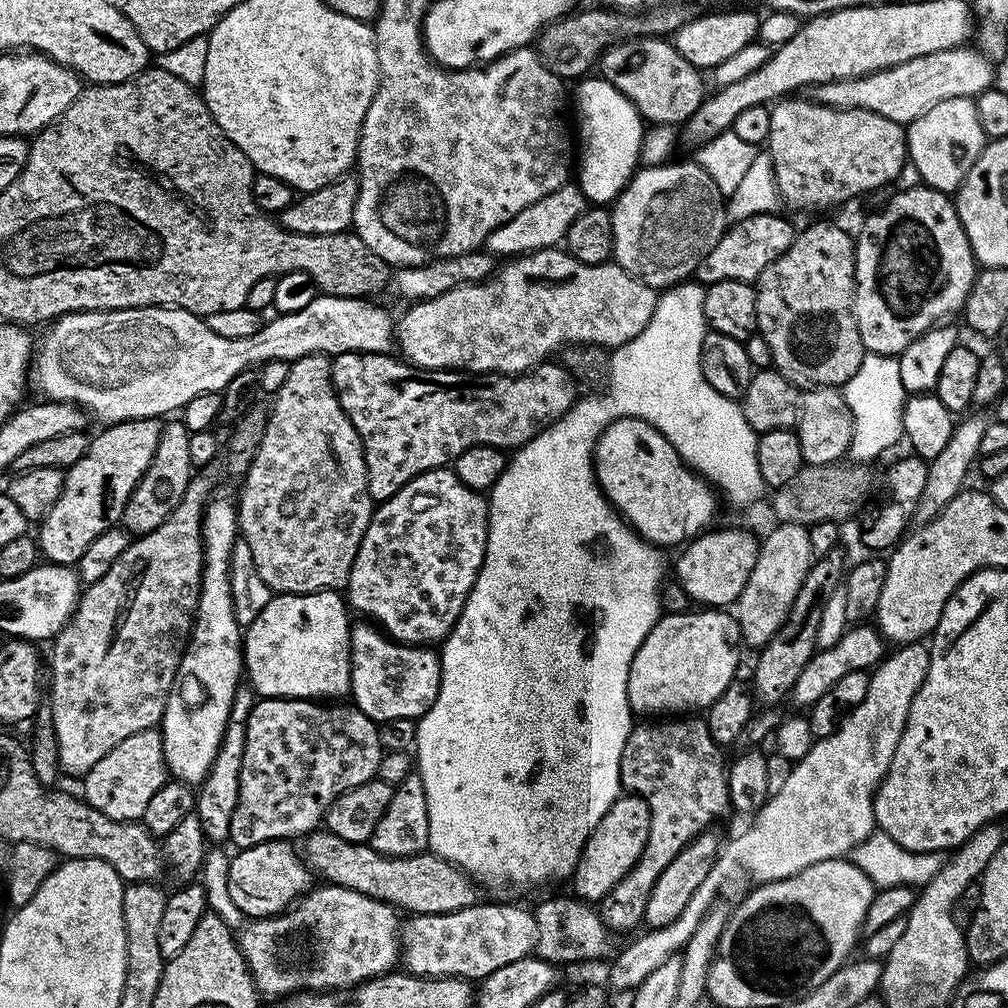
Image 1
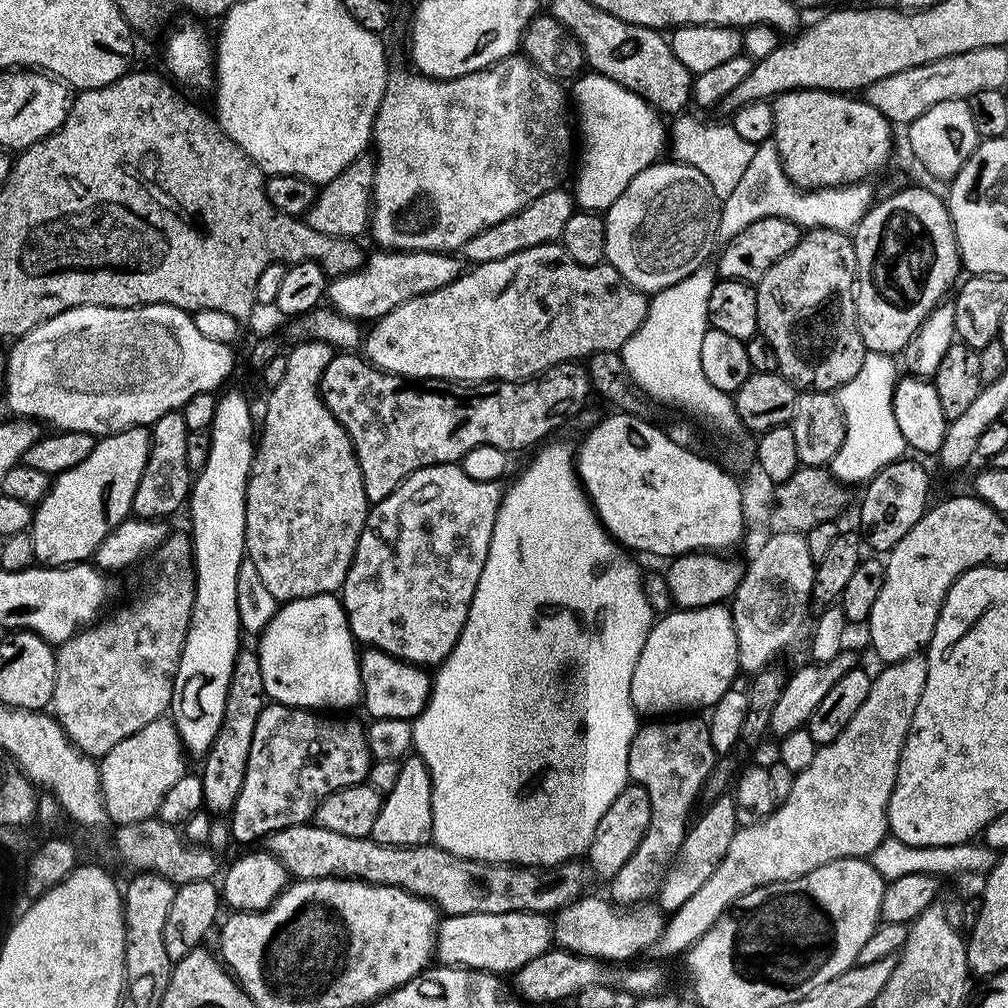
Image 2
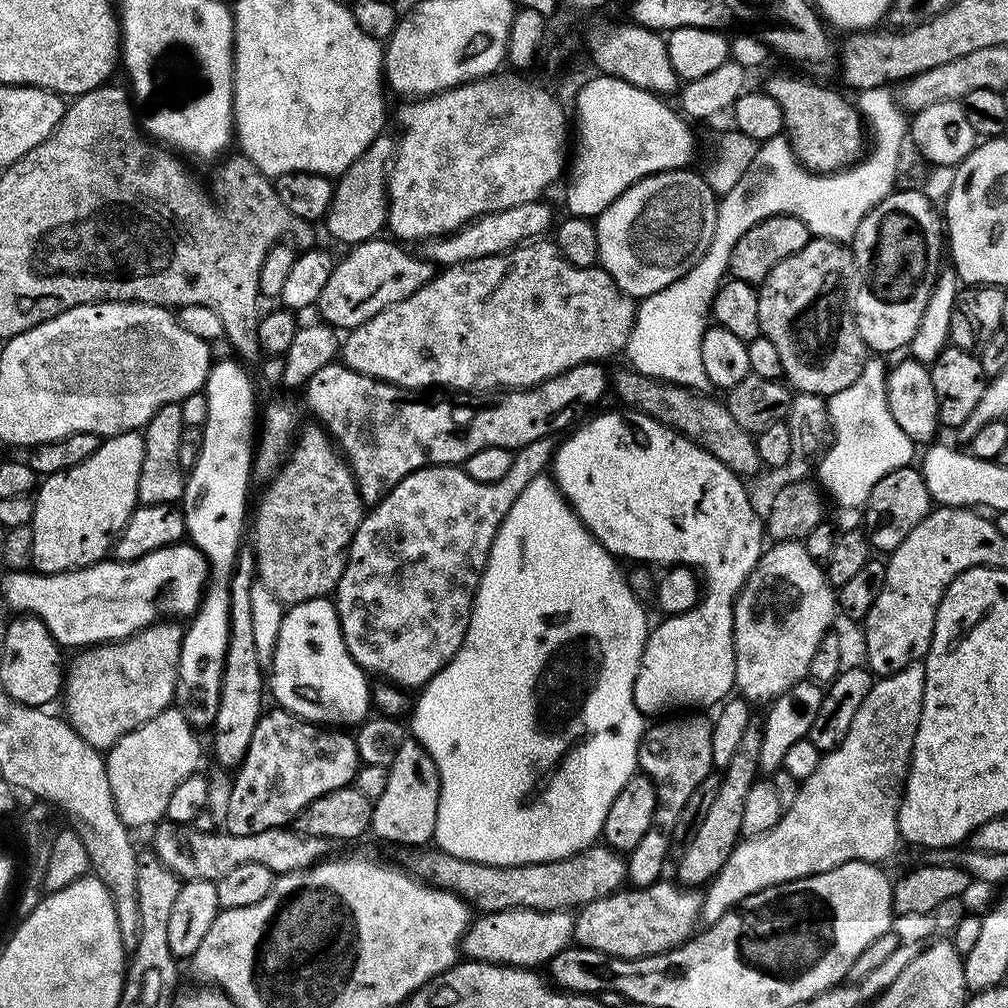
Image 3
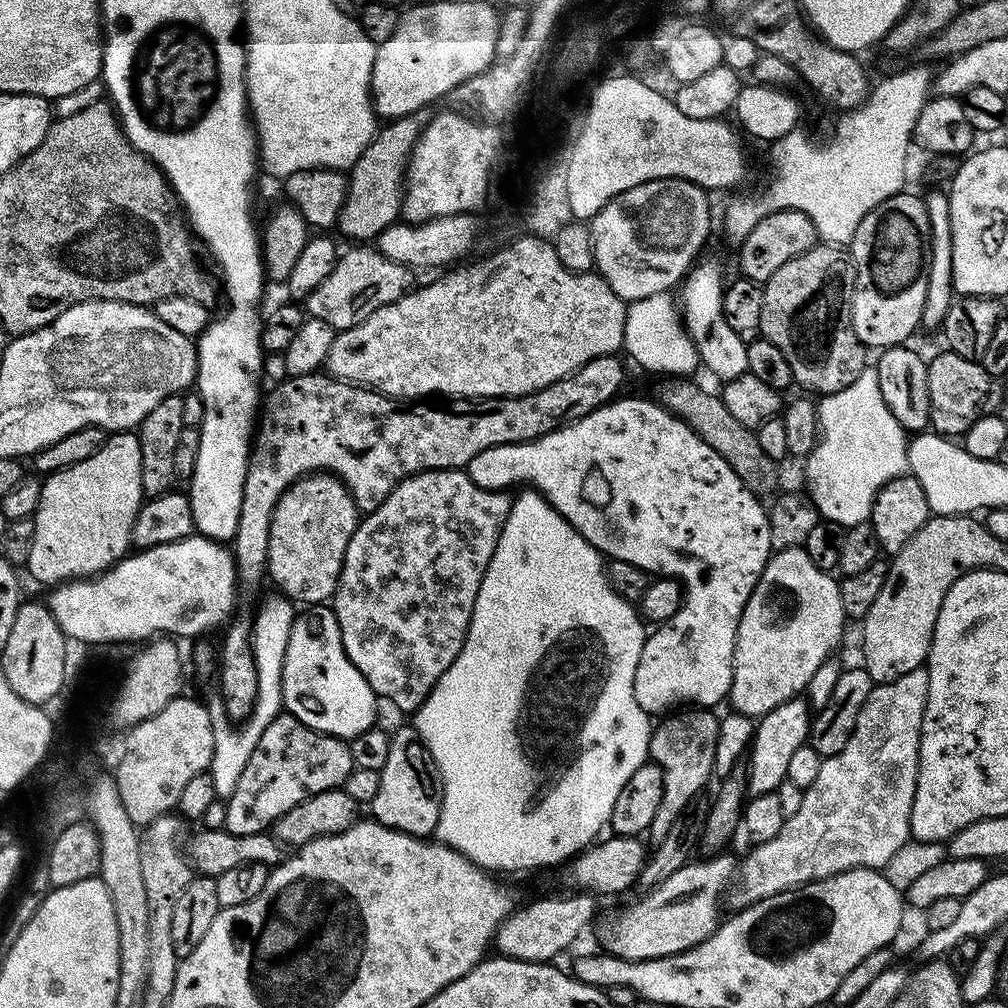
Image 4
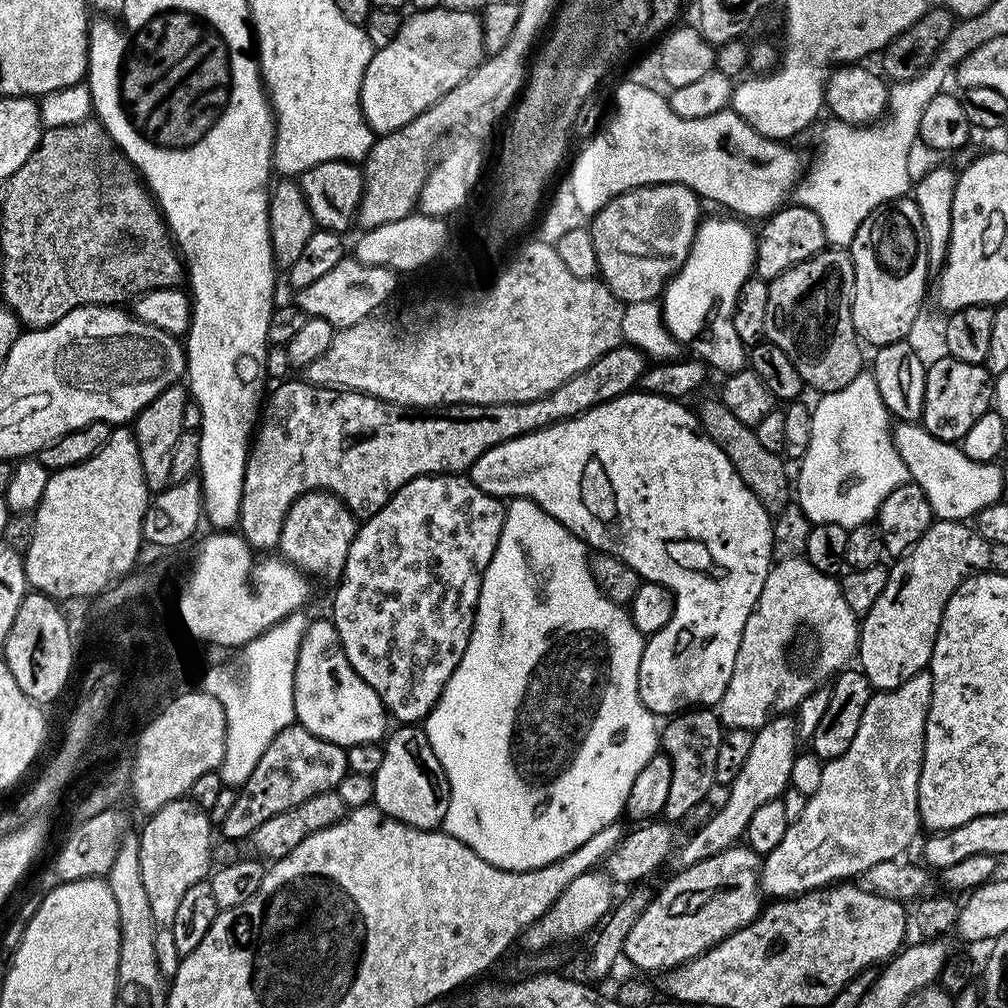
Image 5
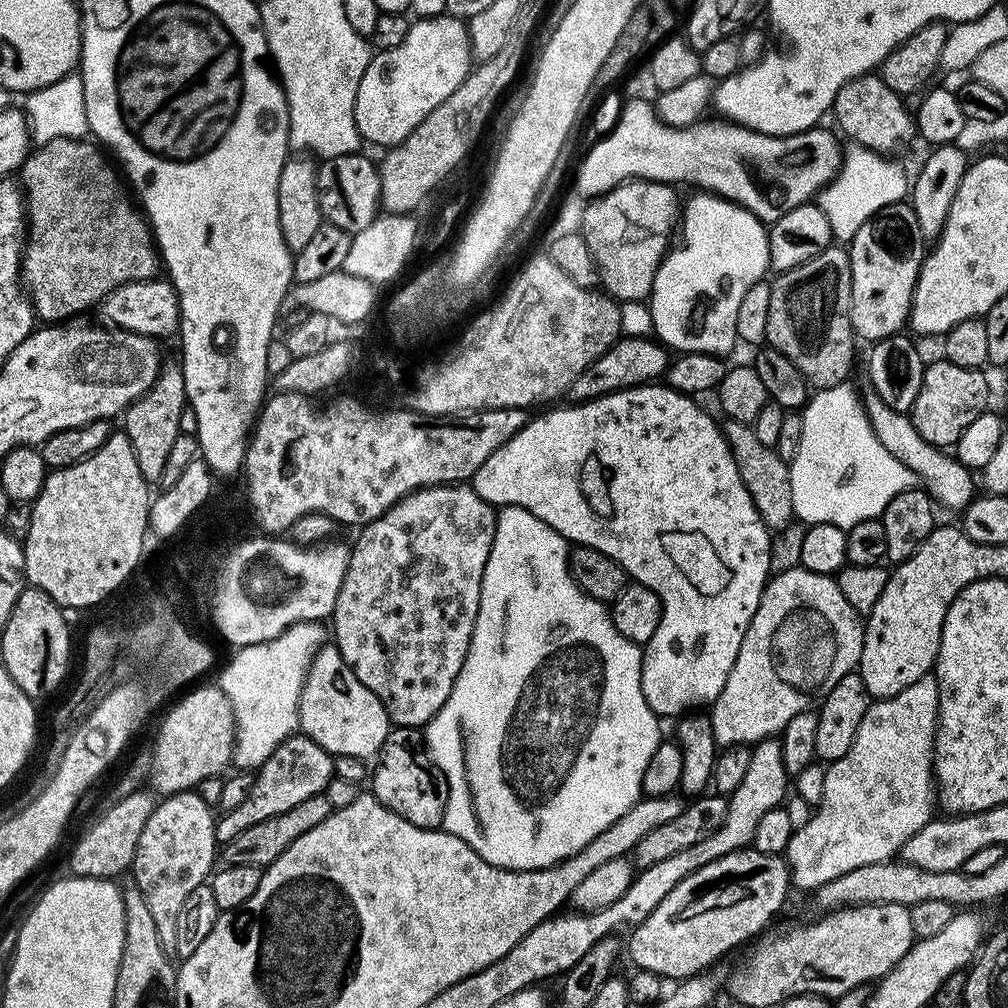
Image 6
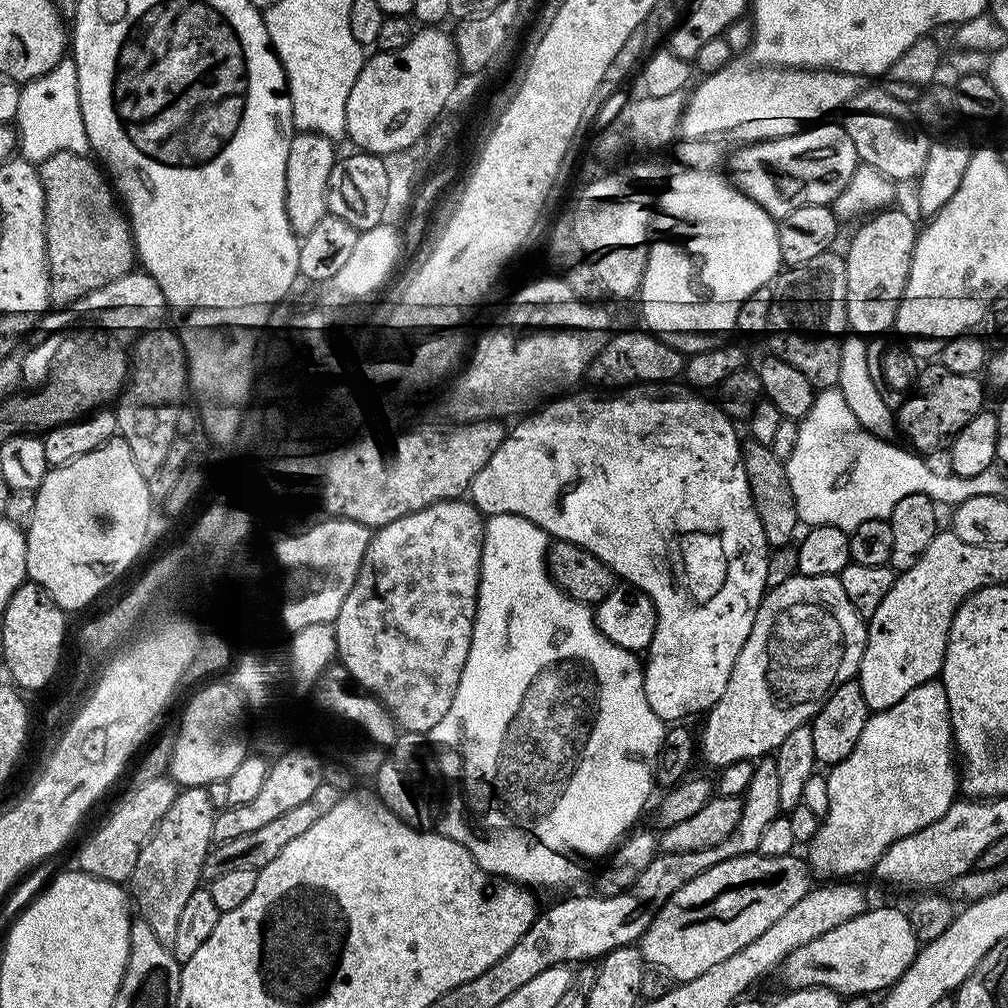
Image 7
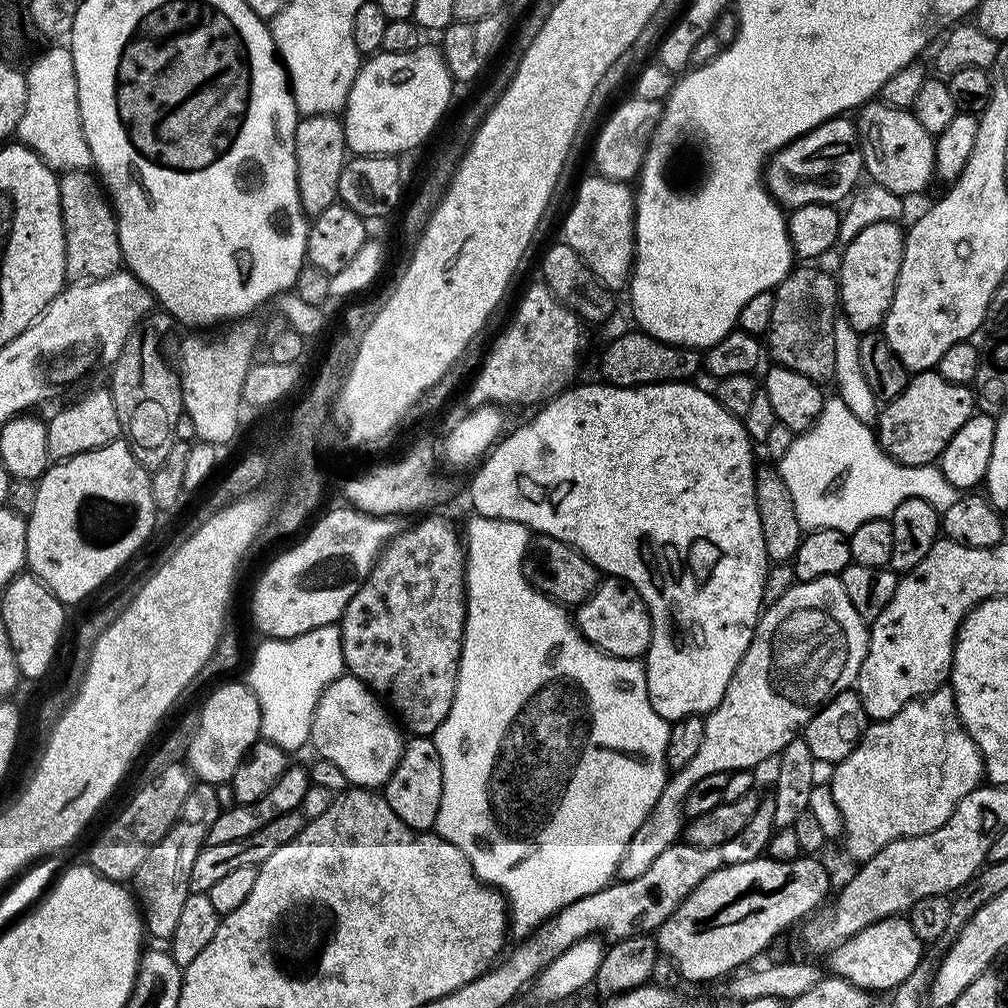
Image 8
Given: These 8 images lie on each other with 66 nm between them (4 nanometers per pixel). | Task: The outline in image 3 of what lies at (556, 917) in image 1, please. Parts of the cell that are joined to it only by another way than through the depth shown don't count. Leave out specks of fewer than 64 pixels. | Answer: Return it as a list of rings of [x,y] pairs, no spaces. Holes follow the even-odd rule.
[[[661,878],[649,888],[621,890],[585,904],[575,913],[572,922],[573,941],[579,947],[593,948],[618,958],[653,956],[684,943],[697,931],[702,896],[695,887],[666,881]]]

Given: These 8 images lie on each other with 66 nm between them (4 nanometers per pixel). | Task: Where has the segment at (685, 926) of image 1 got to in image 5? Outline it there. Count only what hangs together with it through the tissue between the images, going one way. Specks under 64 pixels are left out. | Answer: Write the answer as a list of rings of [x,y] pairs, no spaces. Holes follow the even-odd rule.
[[[925,670],[914,674],[902,686],[887,690],[873,691],[870,702],[866,702],[866,710],[862,710],[862,722],[858,722],[858,734],[854,734],[854,742],[850,742],[850,750],[838,758],[827,761],[822,770],[822,782],[818,785],[816,793],[808,797],[806,810],[802,810],[798,819],[791,821],[782,837],[782,842],[774,846],[763,857],[760,865],[760,890],[768,898],[791,898],[800,895],[801,892],[813,892],[815,888],[826,888],[837,882],[847,881],[849,878],[859,877],[870,866],[878,866],[878,862],[886,862],[903,857],[904,851],[912,844],[916,831],[921,831],[920,811],[918,810],[918,778],[922,770],[922,758],[924,757],[924,735],[926,734],[926,718],[930,710],[930,698],[932,697],[932,673]]]

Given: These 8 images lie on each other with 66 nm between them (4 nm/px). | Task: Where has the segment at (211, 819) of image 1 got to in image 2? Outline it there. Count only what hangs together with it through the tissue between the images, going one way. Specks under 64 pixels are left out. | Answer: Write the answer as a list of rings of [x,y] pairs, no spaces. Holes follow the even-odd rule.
[[[241,647],[236,654],[234,668],[230,674],[230,688],[226,690],[226,710],[222,714],[222,726],[214,734],[214,742],[202,757],[204,769],[198,772],[202,782],[204,808],[214,816],[226,816],[231,813],[246,779],[246,762],[250,762],[250,742],[254,742],[254,725],[258,714],[262,714],[266,703],[262,672],[255,651],[251,647]]]

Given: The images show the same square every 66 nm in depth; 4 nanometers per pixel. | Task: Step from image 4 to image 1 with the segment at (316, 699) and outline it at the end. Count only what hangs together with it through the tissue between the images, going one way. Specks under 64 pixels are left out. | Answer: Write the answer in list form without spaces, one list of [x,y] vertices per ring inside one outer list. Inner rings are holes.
[[[339,591],[276,594],[242,636],[247,683],[260,698],[340,698],[352,686],[350,609]]]

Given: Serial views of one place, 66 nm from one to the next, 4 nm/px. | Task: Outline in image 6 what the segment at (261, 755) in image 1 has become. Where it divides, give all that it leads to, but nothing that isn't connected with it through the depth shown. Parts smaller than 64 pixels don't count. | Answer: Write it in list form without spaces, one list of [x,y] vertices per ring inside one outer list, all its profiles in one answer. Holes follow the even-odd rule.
[[[293,734],[288,736],[276,747],[274,754],[270,754],[270,758],[266,758],[266,762],[262,762],[262,766],[255,769],[250,794],[246,794],[245,800],[237,808],[223,813],[217,819],[217,845],[223,846],[226,842],[230,842],[230,838],[238,838],[238,834],[242,834],[242,830],[250,830],[250,826],[254,826],[258,822],[266,822],[266,818],[274,818],[274,814],[282,814],[284,811],[290,810],[290,806],[298,806],[298,802],[304,801],[305,798],[321,795],[335,774],[336,762],[332,753],[326,751],[322,746],[318,746],[318,742],[314,742],[306,735]]]

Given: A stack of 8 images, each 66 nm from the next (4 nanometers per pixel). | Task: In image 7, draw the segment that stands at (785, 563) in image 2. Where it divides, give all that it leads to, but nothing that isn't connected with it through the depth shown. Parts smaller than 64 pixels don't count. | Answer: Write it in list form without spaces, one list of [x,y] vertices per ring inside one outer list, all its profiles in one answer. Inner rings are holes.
[[[797,574],[786,578],[782,586],[768,588],[760,599],[754,626],[750,626],[750,638],[746,638],[746,646],[742,646],[734,670],[730,670],[730,682],[726,682],[722,698],[706,713],[708,721],[698,742],[702,760],[719,770],[734,762],[756,762],[775,753],[794,730],[808,724],[818,714],[833,690],[859,673],[867,641],[865,617],[850,606],[850,598],[846,598],[839,576]]]

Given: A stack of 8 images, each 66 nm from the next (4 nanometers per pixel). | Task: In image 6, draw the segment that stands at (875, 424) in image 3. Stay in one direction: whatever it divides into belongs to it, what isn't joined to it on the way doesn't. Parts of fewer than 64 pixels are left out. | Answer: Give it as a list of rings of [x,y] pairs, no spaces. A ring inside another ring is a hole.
[[[845,382],[809,395],[802,409],[802,442],[790,461],[790,494],[794,494],[795,519],[810,524],[833,524],[845,530],[863,520],[883,517],[890,498],[917,487],[918,477],[874,434],[864,413],[861,393]]]

